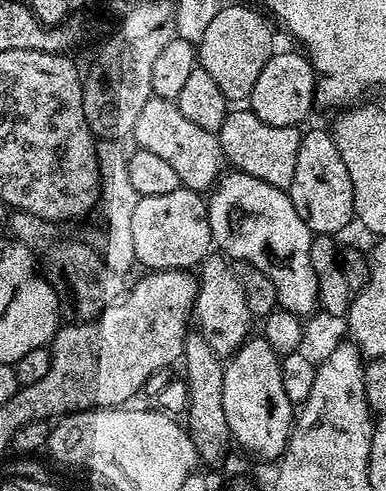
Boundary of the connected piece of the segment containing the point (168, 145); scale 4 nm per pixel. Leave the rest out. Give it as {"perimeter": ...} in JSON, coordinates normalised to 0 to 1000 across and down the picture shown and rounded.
{"perimeter":[[[394,196],[373,212],[339,279],[342,285],[355,285],[355,303],[378,303],[391,308],[391,316],[412,316],[412,324],[425,324],[443,338],[443,348],[464,356],[477,383],[541,389],[575,358],[578,314],[565,273],[526,267],[526,259],[495,251],[495,242],[484,242],[484,234],[464,226],[456,206]]]}

